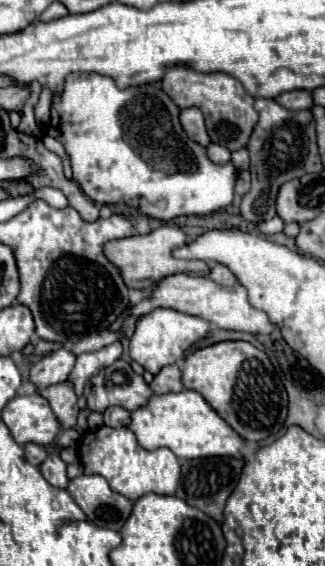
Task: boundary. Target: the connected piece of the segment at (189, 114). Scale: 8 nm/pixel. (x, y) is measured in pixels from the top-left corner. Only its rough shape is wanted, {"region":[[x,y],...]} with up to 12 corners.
{"region":[[196,107],[184,109],[184,131],[200,145],[210,145],[204,113]]}

